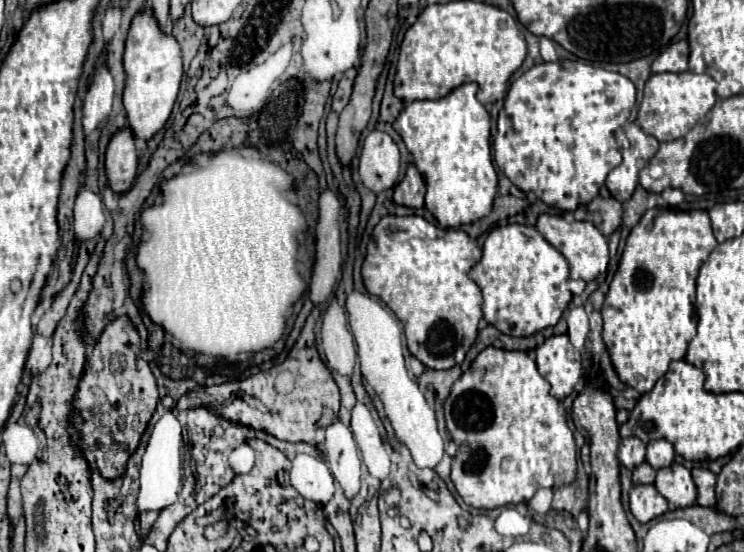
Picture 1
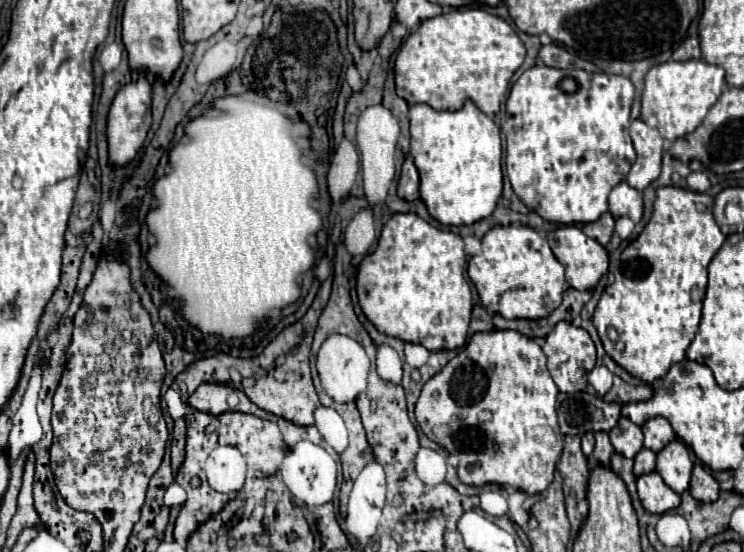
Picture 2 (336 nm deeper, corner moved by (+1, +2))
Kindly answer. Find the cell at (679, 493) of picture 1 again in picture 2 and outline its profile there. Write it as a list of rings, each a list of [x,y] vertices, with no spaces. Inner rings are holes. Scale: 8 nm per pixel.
[[[673,440],[657,454],[657,472],[663,482],[677,494],[683,494],[689,488],[691,466],[689,450],[681,440]]]

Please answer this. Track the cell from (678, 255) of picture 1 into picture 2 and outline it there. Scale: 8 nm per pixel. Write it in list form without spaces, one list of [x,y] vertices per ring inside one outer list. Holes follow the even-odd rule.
[[[665,186],[657,190],[651,220],[643,232],[623,250],[619,274],[615,276],[615,282],[601,294],[593,314],[593,322],[605,352],[631,376],[651,384],[653,380],[663,378],[673,364],[685,358],[685,350],[691,344],[701,320],[701,302],[707,286],[707,264],[723,242],[725,234],[719,230],[713,218],[713,198],[709,194],[685,190],[679,186]]]

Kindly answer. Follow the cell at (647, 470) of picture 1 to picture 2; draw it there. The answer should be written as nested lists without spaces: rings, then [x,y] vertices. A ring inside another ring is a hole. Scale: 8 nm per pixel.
[[[643,448],[643,450],[635,456],[635,468],[633,468],[633,472],[635,472],[635,476],[655,472],[655,452]]]

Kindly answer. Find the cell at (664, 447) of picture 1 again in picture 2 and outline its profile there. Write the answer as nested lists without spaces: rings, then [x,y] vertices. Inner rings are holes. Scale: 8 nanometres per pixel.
[[[657,416],[649,422],[645,422],[643,434],[645,434],[645,448],[649,448],[653,452],[663,450],[667,444],[671,444],[675,440],[675,432],[663,416]]]

